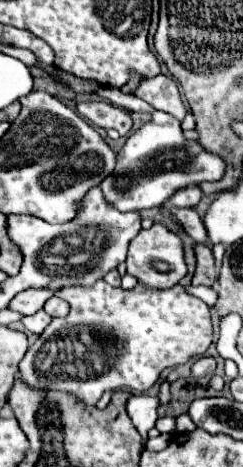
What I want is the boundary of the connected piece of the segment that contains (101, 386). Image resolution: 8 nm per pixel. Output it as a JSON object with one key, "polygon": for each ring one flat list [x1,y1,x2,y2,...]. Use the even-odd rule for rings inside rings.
{"polygon":[[101,281,93,287,65,287,55,291,55,295,65,299,71,305,71,311,63,319,53,319,51,325,41,333,39,341,29,347,19,363,19,375,27,387,37,391,65,391,85,405,95,405,105,391,115,391,119,387,129,387,143,393,159,379,163,369,171,369,187,363,191,357,203,355,213,341,207,303,185,293,181,285,171,287,169,291,153,291,151,287,143,287,143,283,135,285,133,289,121,289],[57,363,59,373,53,375]]}

